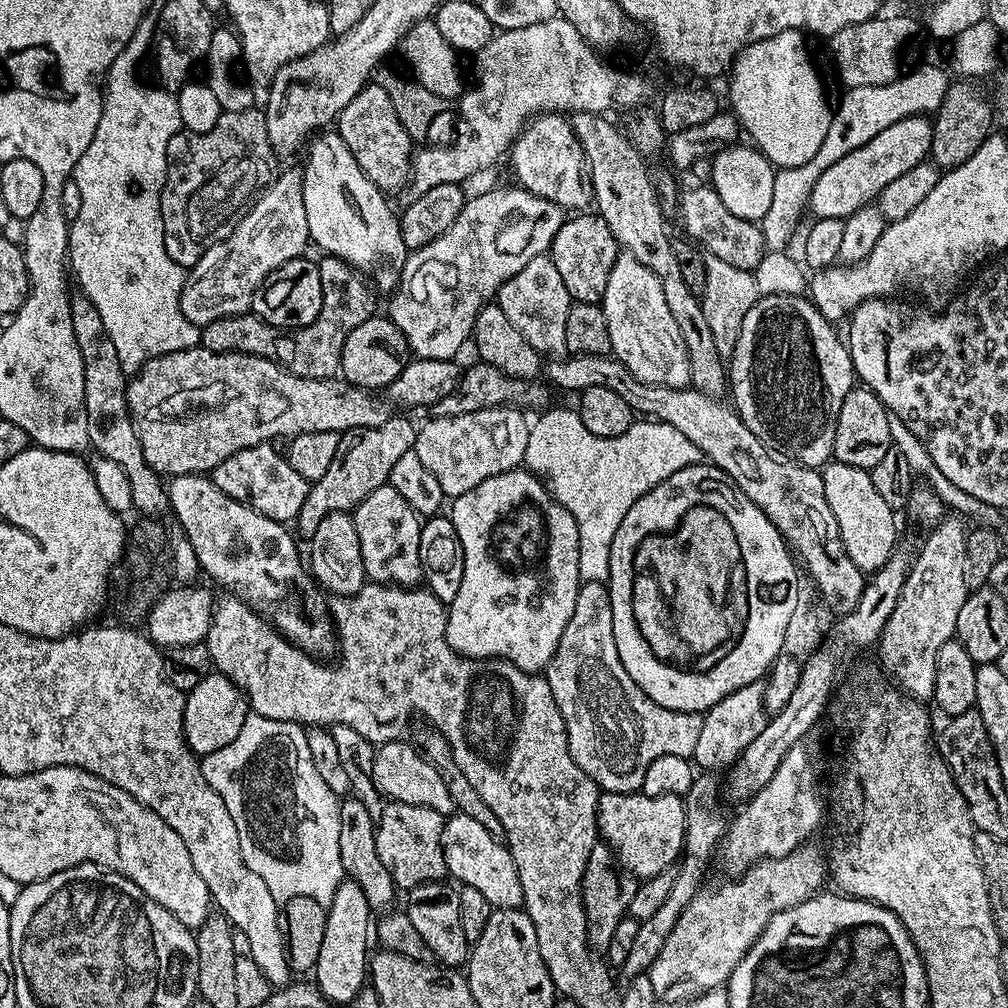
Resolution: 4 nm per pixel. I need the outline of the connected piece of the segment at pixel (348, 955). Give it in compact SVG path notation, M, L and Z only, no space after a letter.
M347 878L338 886L338 890L334 892L334 898L326 907L328 913L326 930L314 969L314 976L316 976L314 977L314 983L319 988L320 993L333 1006L346 1006L366 987L366 973L368 972L368 961L370 959L368 940L370 944L370 933L374 928L374 910L366 902L366 894L362 894L362 886L358 886L358 882Z

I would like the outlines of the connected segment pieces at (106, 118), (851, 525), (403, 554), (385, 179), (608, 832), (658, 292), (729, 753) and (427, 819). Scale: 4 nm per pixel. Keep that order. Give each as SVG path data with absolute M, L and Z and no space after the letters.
M152 14L144 16L138 26L138 30L134 30L134 38L130 38L130 42L126 42L122 54L118 54L118 58L114 58L114 62L109 66L106 79L102 85L104 105L102 106L102 118L98 118L98 130L94 130L94 138L90 142L90 146L86 146L86 154L82 154L82 158L78 158L76 169L72 172L72 179L78 182L78 191L82 194L82 207L78 209L78 218L70 221L68 230L68 263L70 272L74 277L75 283L76 280L80 283L79 291L83 295L88 296L90 302L93 303L94 309L98 310L99 317L102 318L103 325L106 326L106 333L109 334L111 341L114 342L115 352L118 354L118 361L122 364L122 370L127 374L139 372L140 367L146 362L150 362L162 354L174 354L178 350L194 348L200 342L200 328L191 324L186 318L186 314L182 314L180 309L180 295L182 294L186 269L181 264L174 263L170 258L170 254L166 254L164 227L162 226L162 214L160 213L160 195L164 189L166 170L168 169L166 146L170 142L170 138L174 138L174 134L182 131L178 114L178 102L176 101L176 96L169 89L157 86L155 83L153 83L154 85L147 84L140 77L140 67L143 66L144 59L147 56L149 59L157 36L157 17Z
M829 462L823 465L824 493L826 502L830 502L830 510L834 513L834 522L838 522L838 534L842 538L842 546L858 566L858 570L865 574L877 572L897 551L896 520L897 513L893 512L886 501L878 495L874 487L872 473L858 466Z
M383 484L378 490L366 494L351 517L358 530L358 546L362 546L364 575L371 583L397 586L421 583L422 558L418 554L418 542L422 520L392 484Z
M375 82L365 85L343 108L336 119L336 131L346 146L350 146L350 154L358 158L362 174L366 174L381 192L391 194L395 188L403 189L409 183L414 142L403 129L386 90Z
M643 791L600 793L600 814L596 818L599 835L603 843L612 845L620 867L640 880L668 872L679 861L685 826L681 797L646 796Z
M621 251L614 262L614 270L610 270L610 282L606 282L606 294L602 301L606 314L606 326L610 330L612 343L611 355L620 360L643 384L654 386L670 386L671 388L687 388L692 383L690 374L690 358L686 350L686 342L682 342L682 334L678 330L678 322L674 322L674 314L666 307L666 298L662 295L662 282L638 262L630 252Z
M763 679L755 680L752 684L742 686L742 690L734 690L734 694L722 698L722 702L703 713L702 731L691 754L697 769L731 769L746 750L746 746L750 746L750 742L754 742L758 734L762 734L762 730L768 725L769 717L764 710L764 685Z
M400 801L385 803L382 814L376 820L376 845L378 858L382 858L382 866L390 870L390 878L397 889L411 890L426 882L443 881L448 876L444 857L444 822L445 817L426 806L407 805Z

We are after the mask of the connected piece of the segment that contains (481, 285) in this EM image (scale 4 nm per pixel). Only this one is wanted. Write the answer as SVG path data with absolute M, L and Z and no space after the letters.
M513 186L514 188L492 188L489 192L480 192L476 197L465 199L462 206L462 214L458 214L458 218L454 218L454 226L450 226L450 230L446 230L446 234L442 234L438 238L434 238L434 242L430 242L426 246L409 251L408 261L404 264L404 269L400 275L400 285L396 287L396 291L391 293L390 300L392 305L386 309L387 315L394 322L394 326L398 326L398 330L402 332L408 343L409 353L416 358L438 358L439 360L451 360L459 357L460 347L465 343L469 343L472 335L472 327L478 318L478 314L484 305L489 303L499 293L500 287L504 285L510 278L514 278L514 274L518 274L518 270L522 270L522 266L526 266L526 262L530 262L530 258L538 258L545 255L551 249L554 242L554 234L558 234L558 230L562 227L566 219L566 210L562 206L558 206L554 202L550 202L546 198L538 198L534 193L530 193L521 186Z

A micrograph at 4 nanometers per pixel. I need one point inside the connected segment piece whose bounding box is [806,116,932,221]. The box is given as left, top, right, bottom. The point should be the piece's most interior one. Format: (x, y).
(855, 181)

